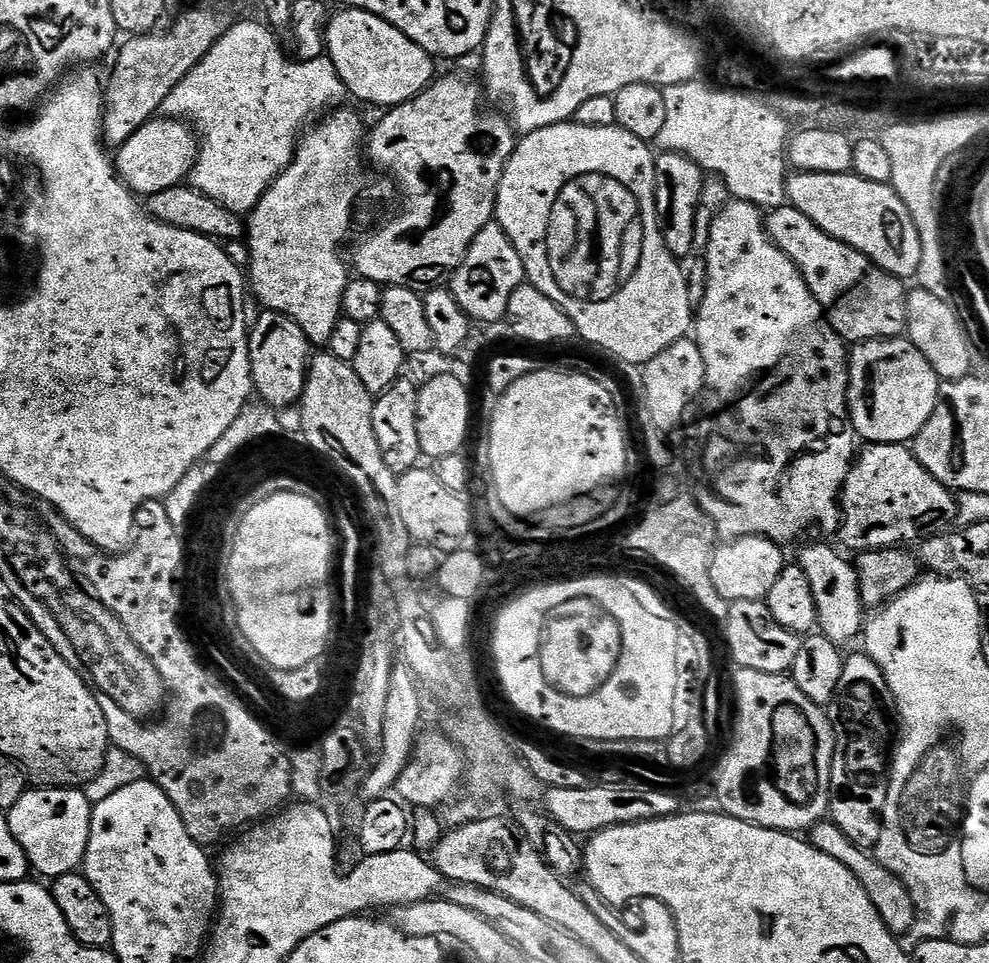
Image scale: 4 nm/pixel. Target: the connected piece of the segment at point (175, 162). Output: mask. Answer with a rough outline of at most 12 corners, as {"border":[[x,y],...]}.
{"border":[[153,118],[119,145],[141,198],[185,183],[202,144],[191,123]]}

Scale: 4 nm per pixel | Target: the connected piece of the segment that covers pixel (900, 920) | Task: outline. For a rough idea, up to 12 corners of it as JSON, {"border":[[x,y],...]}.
{"border":[[825,818],[810,843],[842,862],[896,937],[916,925],[910,890]]}

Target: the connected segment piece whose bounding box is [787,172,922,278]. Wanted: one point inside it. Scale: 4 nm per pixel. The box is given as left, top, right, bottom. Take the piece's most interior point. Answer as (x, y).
(870, 217)

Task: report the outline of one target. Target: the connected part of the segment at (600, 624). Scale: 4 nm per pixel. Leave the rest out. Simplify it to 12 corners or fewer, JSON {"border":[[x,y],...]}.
{"border":[[600,596],[544,612],[536,664],[564,700],[592,700],[624,660]]}

